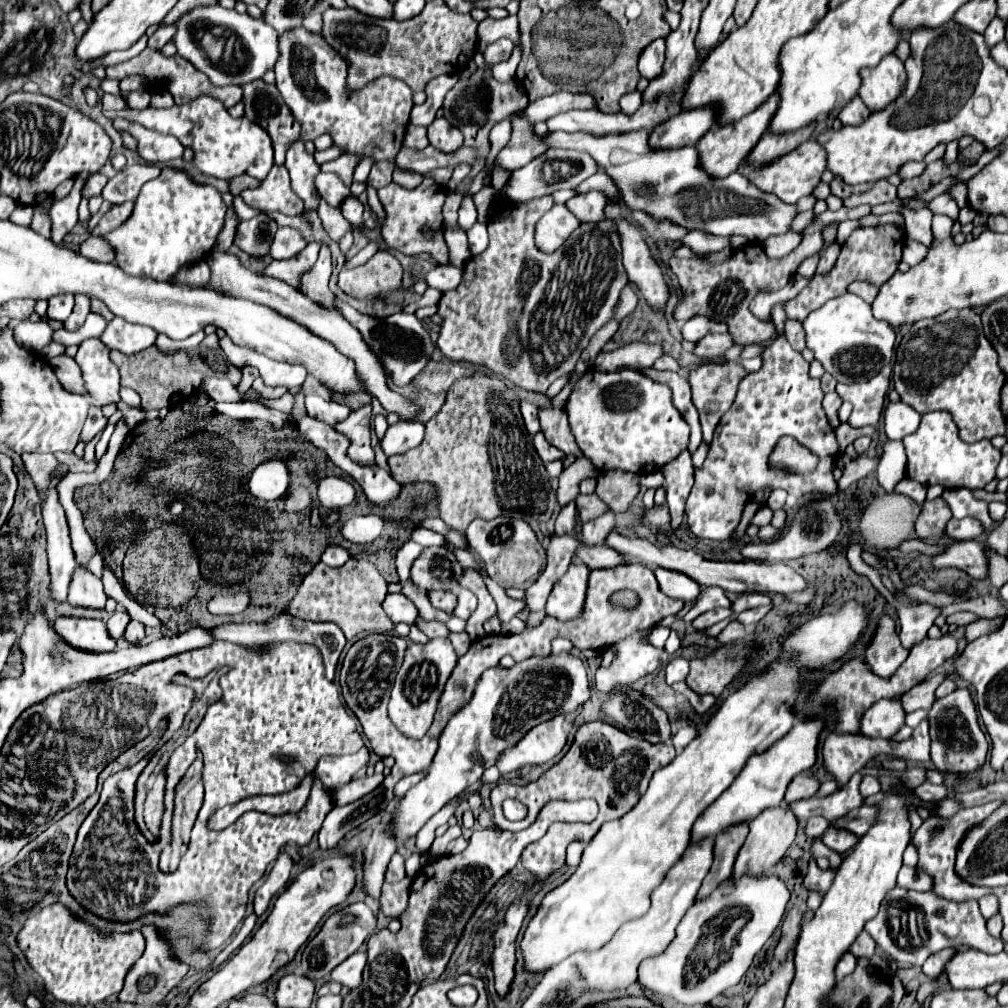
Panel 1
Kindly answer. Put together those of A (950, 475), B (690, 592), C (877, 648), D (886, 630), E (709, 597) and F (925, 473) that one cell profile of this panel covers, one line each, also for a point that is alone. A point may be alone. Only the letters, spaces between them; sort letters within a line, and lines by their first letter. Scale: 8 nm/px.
A F
B
C D
E

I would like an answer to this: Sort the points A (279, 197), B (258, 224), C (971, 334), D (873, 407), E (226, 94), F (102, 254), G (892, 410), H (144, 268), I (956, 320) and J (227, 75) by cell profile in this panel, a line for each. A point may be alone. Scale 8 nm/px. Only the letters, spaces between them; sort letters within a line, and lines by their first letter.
A
B
C I
D
E
F
G
H
J

